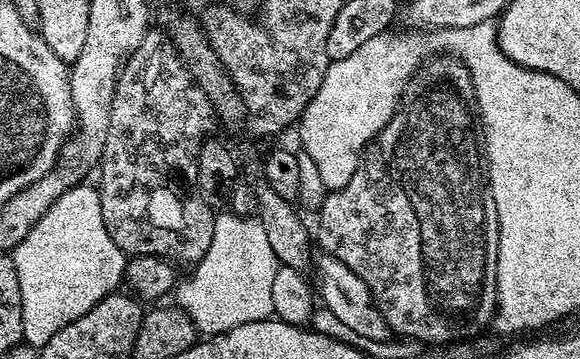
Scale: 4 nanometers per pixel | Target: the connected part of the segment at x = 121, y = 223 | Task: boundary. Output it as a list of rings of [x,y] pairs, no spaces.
[[[149,30],[143,41],[138,45],[138,49],[134,49],[134,53],[124,62],[124,68],[120,71],[120,76],[114,89],[114,105],[110,109],[110,129],[106,129],[106,145],[102,149],[102,157],[98,164],[98,176],[100,175],[101,183],[99,183],[98,190],[100,200],[102,201],[102,221],[108,224],[112,238],[115,239],[118,249],[124,251],[125,256],[157,255],[168,260],[173,265],[181,265],[180,263],[195,265],[204,256],[206,249],[210,249],[212,238],[214,237],[216,215],[214,211],[208,208],[207,201],[209,200],[201,197],[194,190],[194,184],[196,181],[196,164],[200,147],[213,134],[211,131],[215,129],[216,125],[218,125],[218,119],[213,112],[211,101],[208,100],[206,93],[203,92],[202,88],[192,78],[187,67],[182,65],[180,56],[172,46],[171,40],[163,30]]]

